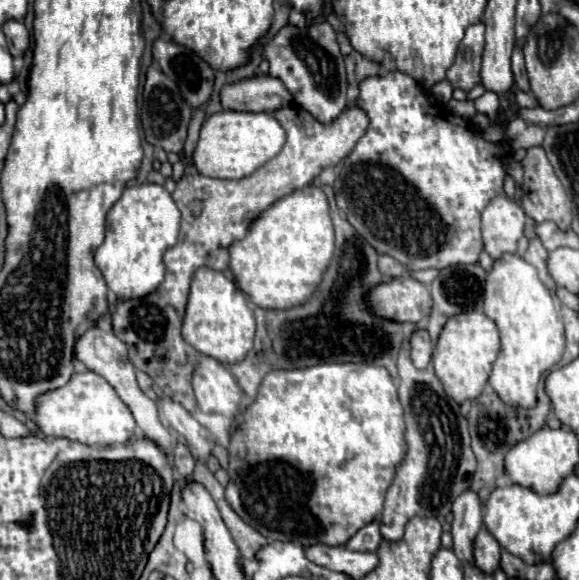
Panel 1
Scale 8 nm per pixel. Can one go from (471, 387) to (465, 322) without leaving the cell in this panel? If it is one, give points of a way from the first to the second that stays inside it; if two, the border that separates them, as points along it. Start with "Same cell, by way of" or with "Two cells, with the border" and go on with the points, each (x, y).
Same cell, by way of (470, 355)

